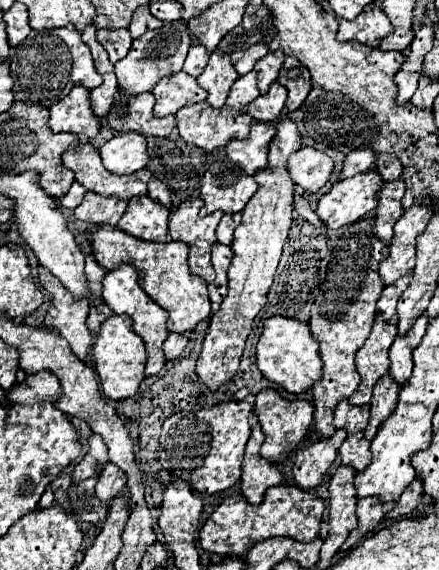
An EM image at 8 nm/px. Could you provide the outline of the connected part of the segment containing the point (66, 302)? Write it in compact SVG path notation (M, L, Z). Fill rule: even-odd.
M46 268L40 270L40 282L50 296L50 306L48 306L44 324L50 330L54 330L58 336L64 336L72 352L80 360L86 360L94 344L94 338L86 328L86 316L90 310L88 300L76 300L62 286L62 282L56 276L52 276Z

